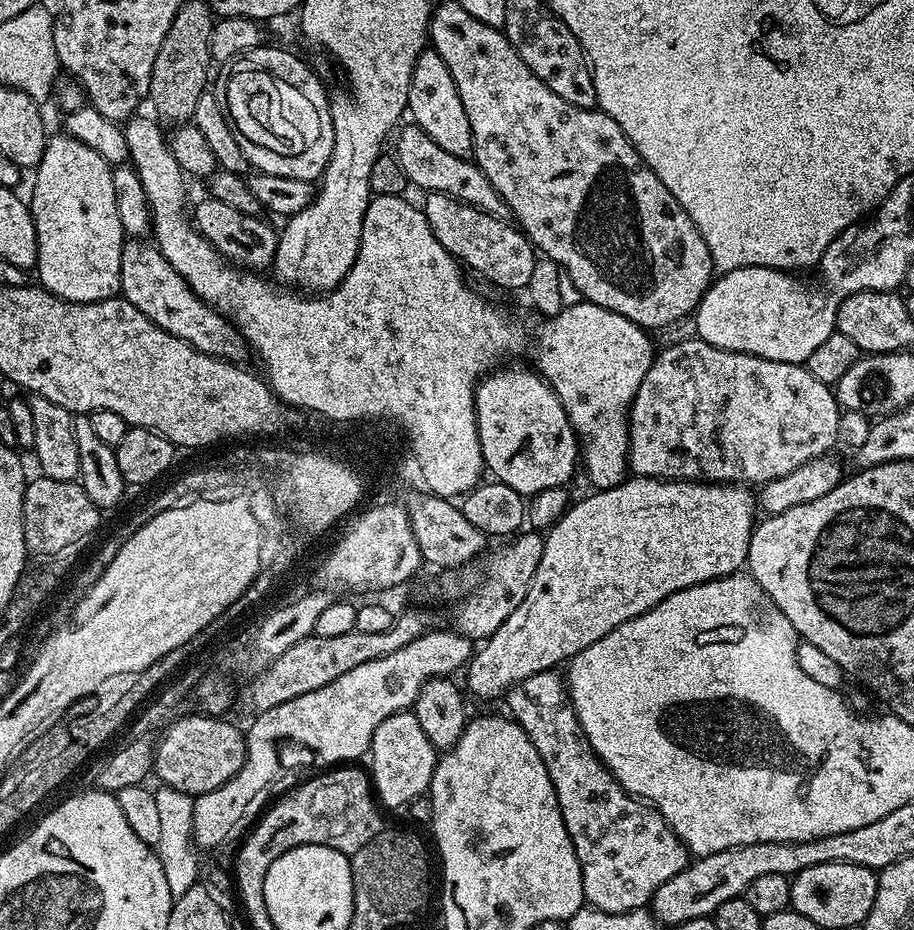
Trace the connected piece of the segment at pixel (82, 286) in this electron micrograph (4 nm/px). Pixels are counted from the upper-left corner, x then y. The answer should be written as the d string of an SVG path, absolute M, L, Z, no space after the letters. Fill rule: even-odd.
M67 134L59 135L49 135L40 164L34 169L36 181L32 184L30 199L38 234L38 258L34 275L40 279L37 280L39 287L63 300L79 304L110 300L120 291L120 263L126 239L122 218L118 218L118 202L114 198L113 165L108 164L106 158L98 154L98 150L90 150L86 142L78 142L78 138Z

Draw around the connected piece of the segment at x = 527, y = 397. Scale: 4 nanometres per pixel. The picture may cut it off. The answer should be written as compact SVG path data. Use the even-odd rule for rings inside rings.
M531 367L503 368L485 375L476 385L476 429L485 469L492 471L499 483L510 486L510 490L518 490L525 498L534 497L542 490L565 487L572 471L578 468L576 431L572 429L566 410L539 372Z

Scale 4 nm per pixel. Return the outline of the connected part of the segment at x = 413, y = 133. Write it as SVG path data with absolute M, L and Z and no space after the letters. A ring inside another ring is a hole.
M407 127L399 129L400 152L397 151L395 157L402 170L406 170L406 178L413 189L421 188L421 193L424 194L446 192L455 200L466 202L491 216L504 218L509 215L508 203L501 198L498 190L494 190L490 178L486 178L475 159L450 154L447 150L442 150L442 146L438 146L438 142L434 142L434 138L430 138L430 134L426 134L421 128Z

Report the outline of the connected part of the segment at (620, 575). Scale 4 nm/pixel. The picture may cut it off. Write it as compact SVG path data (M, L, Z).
M632 476L613 488L593 491L593 496L577 504L575 501L564 517L547 529L542 562L538 562L534 582L530 582L530 590L526 590L518 610L473 651L466 665L467 691L480 700L503 697L518 682L555 669L586 650L586 646L594 646L598 638L606 638L610 630L650 610L662 598L695 584L739 573L748 558L754 527L754 496L748 492L751 491L743 484Z

